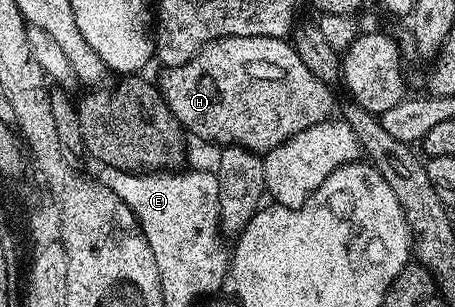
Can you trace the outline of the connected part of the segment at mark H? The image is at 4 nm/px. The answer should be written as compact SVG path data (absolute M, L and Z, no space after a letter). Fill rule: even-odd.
M228 35L213 39L183 65L170 67L164 73L166 75L159 79L159 86L173 116L190 136L198 135L216 145L246 147L249 151L267 153L283 141L295 137L295 133L316 123L326 122L334 114L332 89L321 80L324 78L315 73L314 68L303 65L288 38Z

